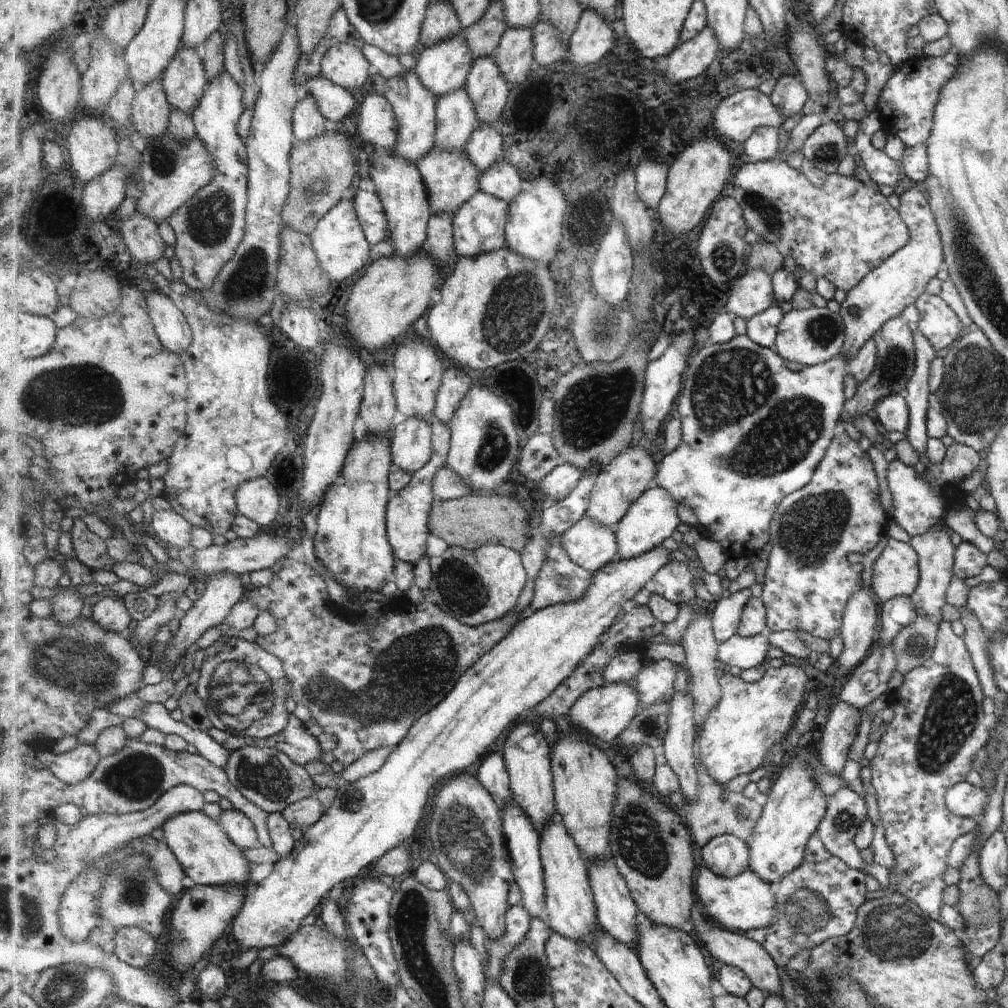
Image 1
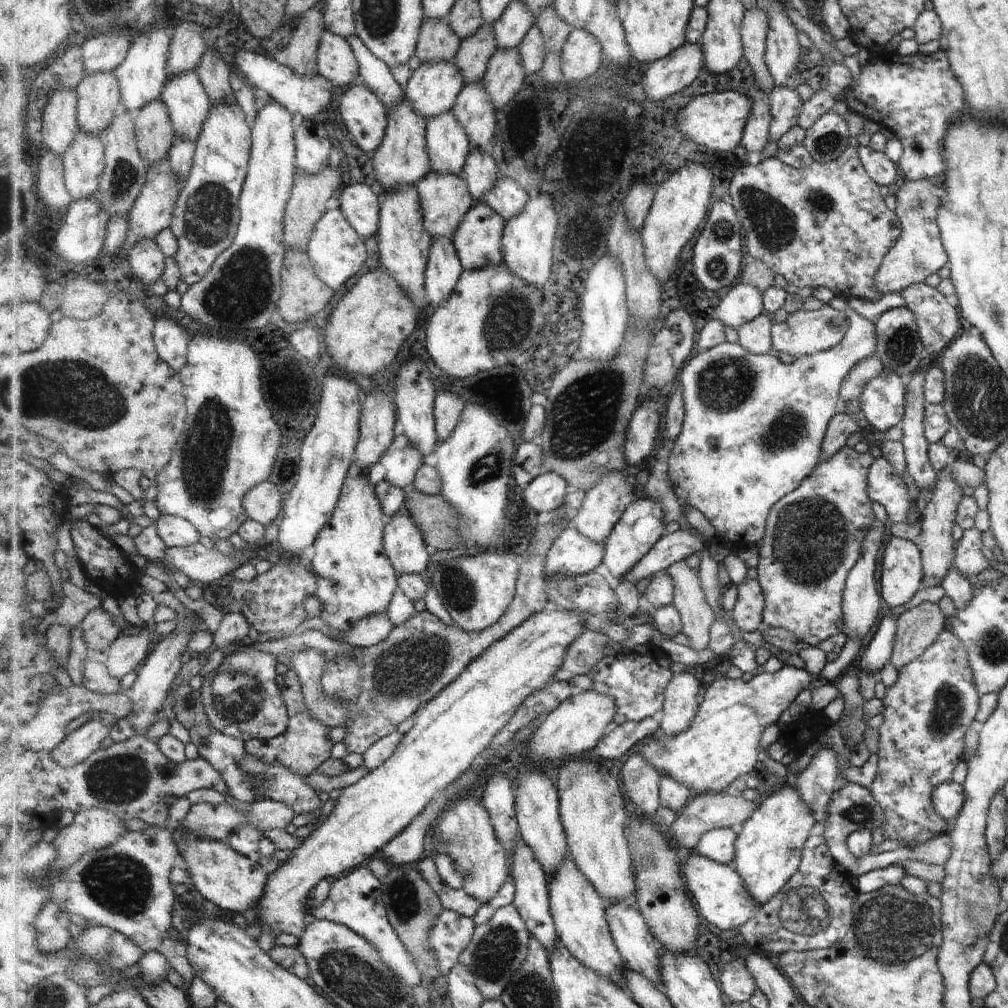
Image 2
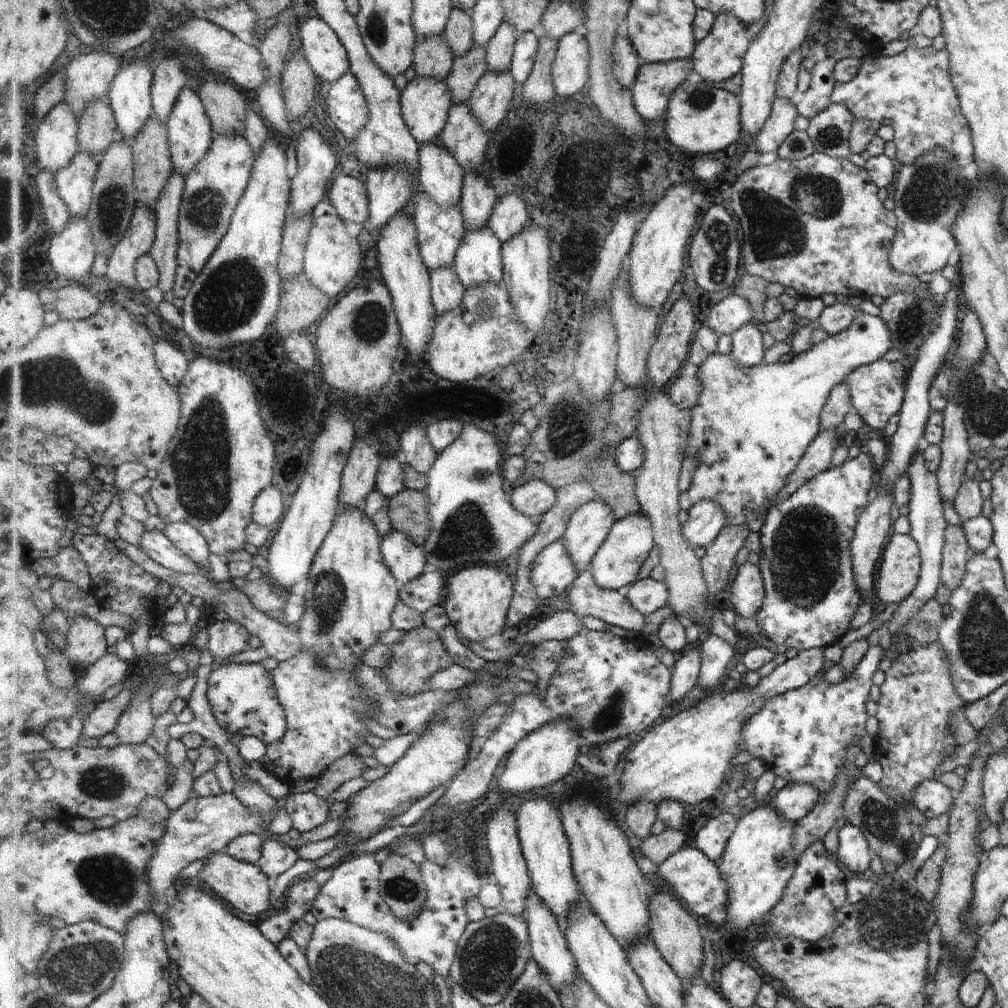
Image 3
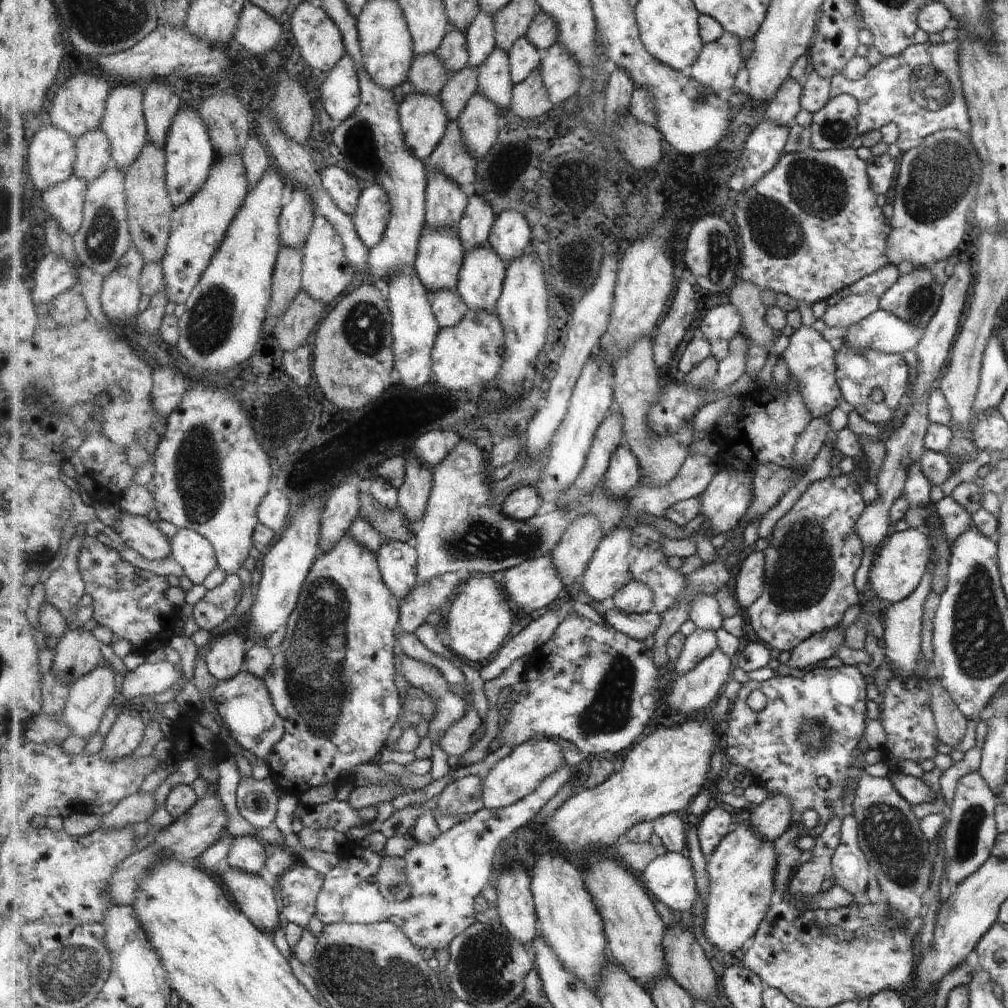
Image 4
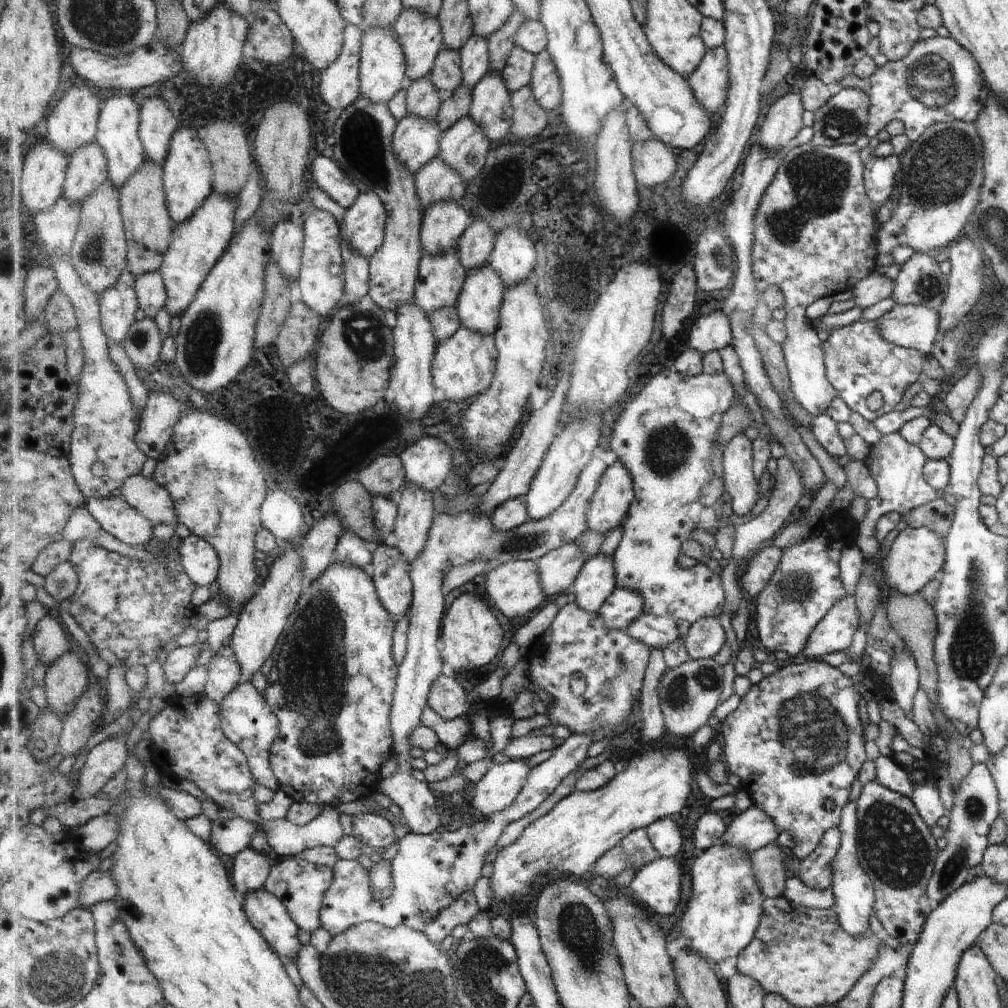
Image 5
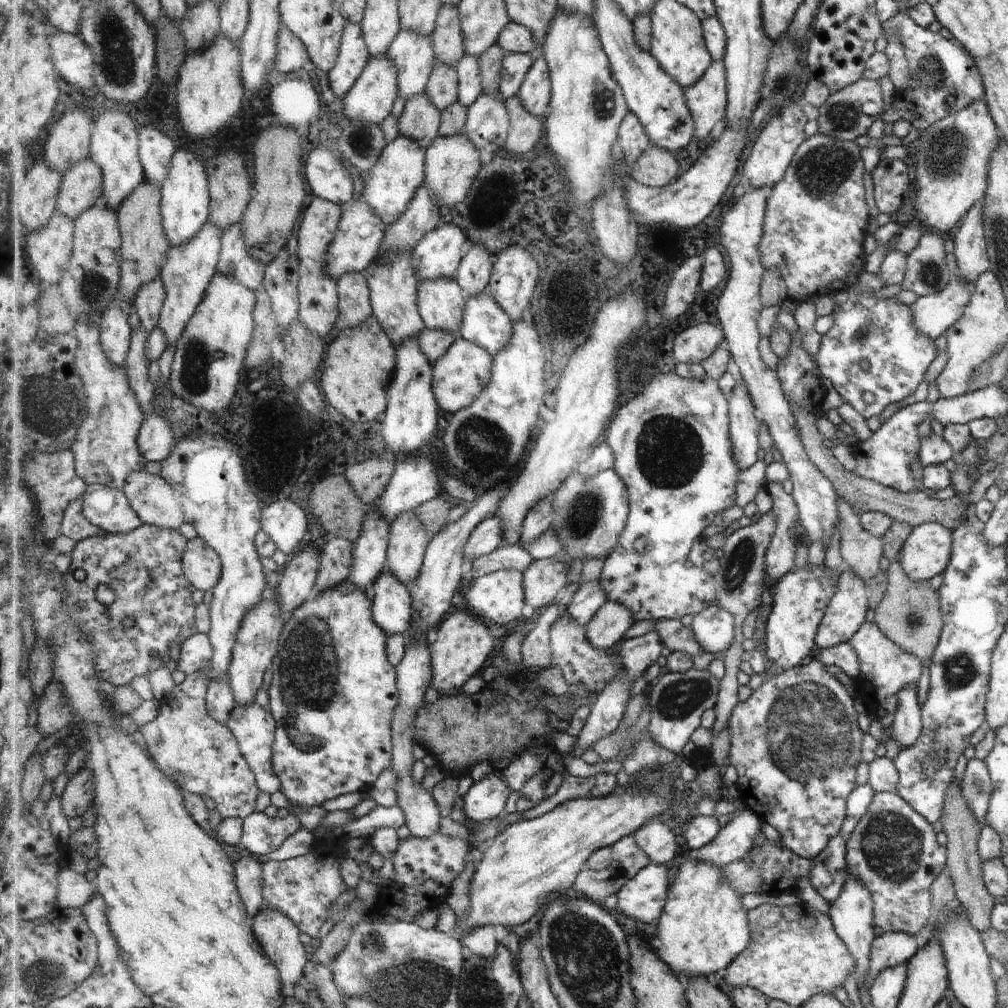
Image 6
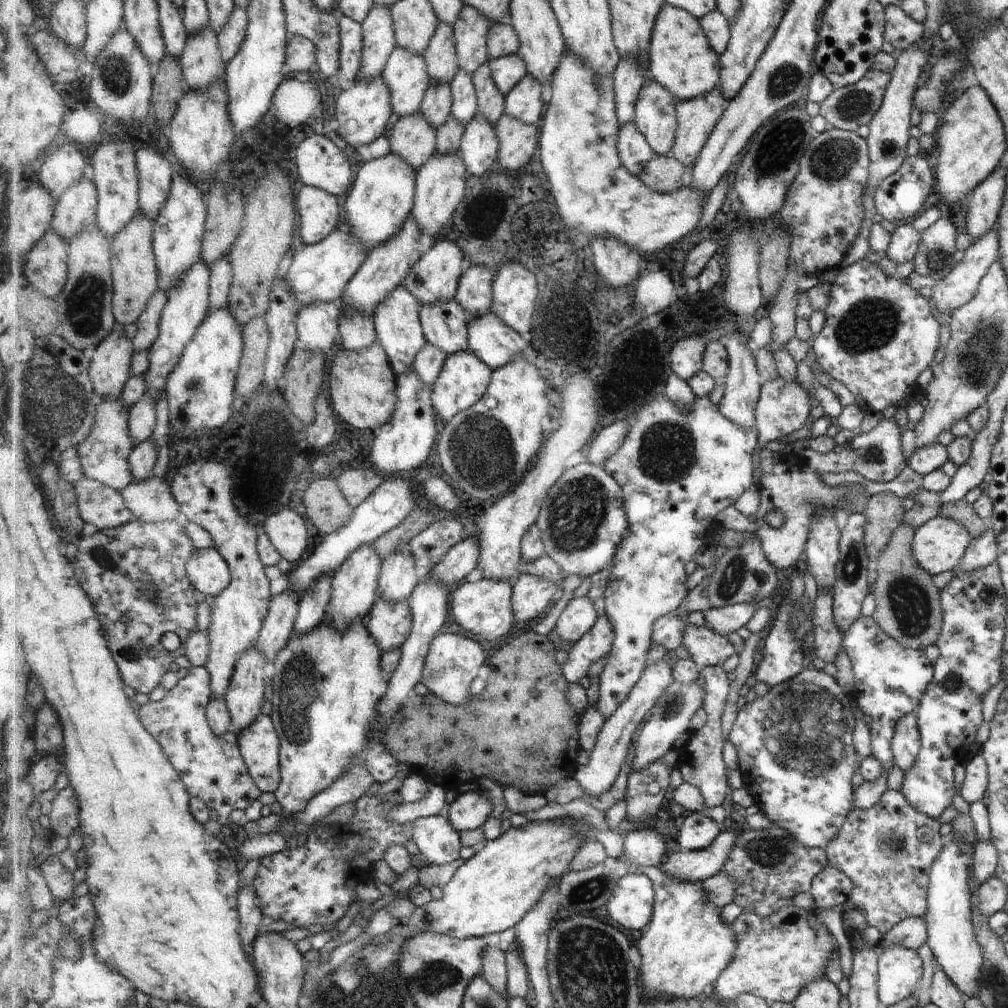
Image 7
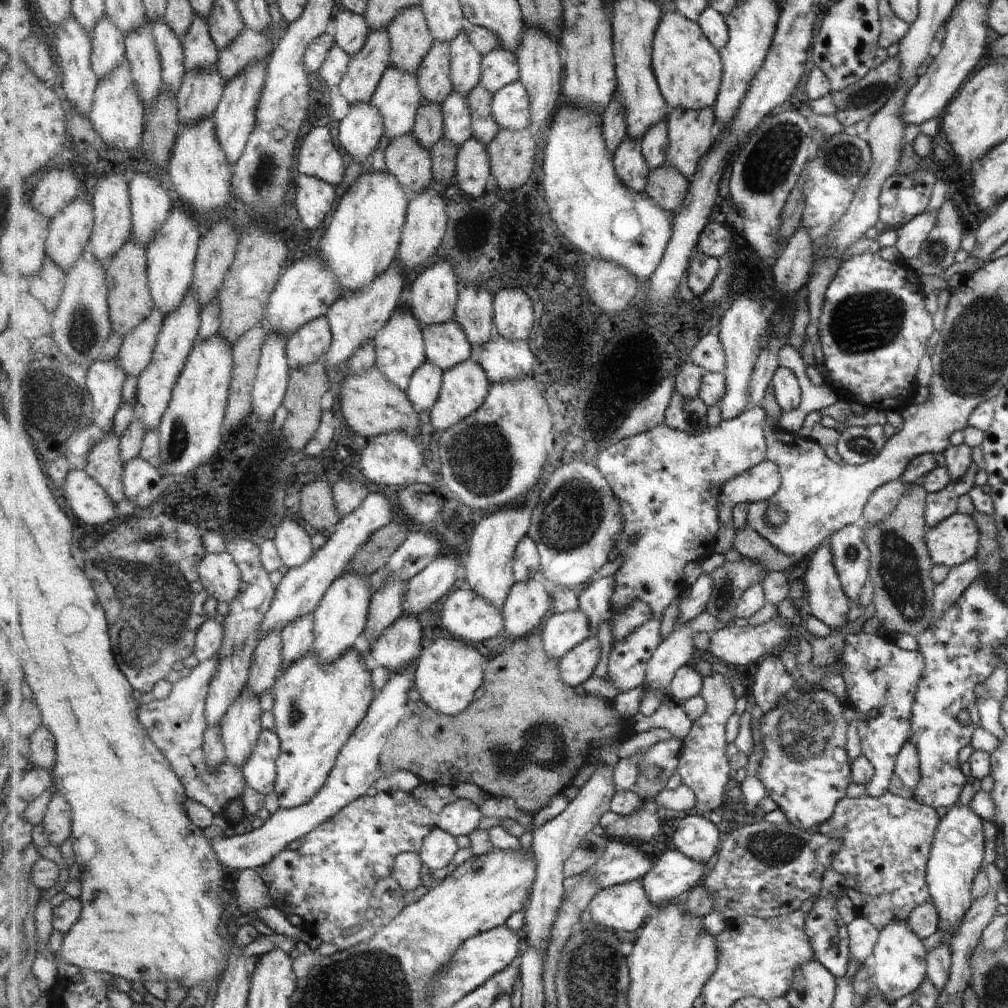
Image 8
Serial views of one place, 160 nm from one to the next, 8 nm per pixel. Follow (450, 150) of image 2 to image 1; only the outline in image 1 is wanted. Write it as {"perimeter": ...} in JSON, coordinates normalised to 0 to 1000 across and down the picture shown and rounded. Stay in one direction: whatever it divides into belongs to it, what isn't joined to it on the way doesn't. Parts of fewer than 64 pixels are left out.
{"perimeter":[[[461,86],[438,94],[433,103],[433,143],[437,148],[461,150],[474,124],[471,104]]]}

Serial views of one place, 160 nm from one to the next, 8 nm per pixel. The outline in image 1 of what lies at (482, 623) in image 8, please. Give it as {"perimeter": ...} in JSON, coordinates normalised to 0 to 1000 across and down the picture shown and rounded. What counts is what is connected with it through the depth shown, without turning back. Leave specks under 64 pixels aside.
{"perimeter":[[[584,511],[557,532],[557,540],[567,558],[586,568],[615,556],[610,527]]]}

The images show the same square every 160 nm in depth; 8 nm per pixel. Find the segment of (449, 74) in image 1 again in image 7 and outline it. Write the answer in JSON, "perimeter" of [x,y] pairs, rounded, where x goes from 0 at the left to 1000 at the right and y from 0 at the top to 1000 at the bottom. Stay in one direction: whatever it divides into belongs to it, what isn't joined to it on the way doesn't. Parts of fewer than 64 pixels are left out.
{"perimeter":[[[389,149],[375,158],[364,157],[342,194],[343,222],[362,244],[369,246],[397,231],[413,200],[413,169]]]}

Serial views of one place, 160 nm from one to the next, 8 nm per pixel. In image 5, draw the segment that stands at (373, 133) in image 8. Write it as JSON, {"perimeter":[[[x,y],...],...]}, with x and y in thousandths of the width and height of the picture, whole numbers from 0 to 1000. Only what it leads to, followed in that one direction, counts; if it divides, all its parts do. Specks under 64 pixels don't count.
{"perimeter":[[[372,23],[360,30],[357,88],[359,96],[373,102],[383,102],[405,81],[405,56],[392,25]]]}

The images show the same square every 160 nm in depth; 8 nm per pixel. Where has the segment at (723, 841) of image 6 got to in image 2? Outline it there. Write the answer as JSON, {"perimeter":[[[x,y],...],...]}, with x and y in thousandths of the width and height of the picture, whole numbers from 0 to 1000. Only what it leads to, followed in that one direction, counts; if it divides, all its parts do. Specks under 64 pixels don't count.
{"perimeter":[[[812,744],[788,775],[797,798],[805,806],[819,802],[825,787],[831,784],[828,778],[828,750],[826,744]]]}

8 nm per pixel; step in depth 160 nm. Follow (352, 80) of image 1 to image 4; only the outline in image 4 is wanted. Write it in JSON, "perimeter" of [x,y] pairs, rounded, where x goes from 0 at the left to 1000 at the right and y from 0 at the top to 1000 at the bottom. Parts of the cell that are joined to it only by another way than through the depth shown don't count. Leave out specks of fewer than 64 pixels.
{"perimeter":[[[313,1],[301,2],[297,4],[289,14],[289,31],[294,40],[296,50],[301,59],[310,69],[319,71],[319,75],[325,73],[342,57],[343,49],[338,30],[330,18],[317,8]]]}

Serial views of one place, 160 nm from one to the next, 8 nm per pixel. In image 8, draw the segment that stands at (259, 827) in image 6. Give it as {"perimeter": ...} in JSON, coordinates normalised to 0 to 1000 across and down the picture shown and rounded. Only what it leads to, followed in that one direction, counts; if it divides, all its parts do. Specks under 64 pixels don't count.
{"perimeter":[[[344,644],[334,656],[320,661],[309,645],[282,663],[277,673],[277,688],[269,703],[274,712],[273,726],[280,736],[274,754],[273,788],[281,803],[307,796],[321,782],[338,743],[364,710],[373,686],[361,650],[359,646]]]}

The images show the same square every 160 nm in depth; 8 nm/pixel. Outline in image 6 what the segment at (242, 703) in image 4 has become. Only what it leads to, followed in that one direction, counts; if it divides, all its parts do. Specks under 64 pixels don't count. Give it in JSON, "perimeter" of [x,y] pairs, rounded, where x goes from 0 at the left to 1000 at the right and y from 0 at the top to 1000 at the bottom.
{"perimeter":[[[254,694],[246,699],[235,700],[229,706],[224,718],[234,729],[238,736],[239,746],[246,753],[247,760],[254,768],[255,780],[258,784],[271,788],[275,784],[280,784],[280,776],[275,770],[271,758],[271,739],[274,735],[274,714],[273,711],[263,704]]]}

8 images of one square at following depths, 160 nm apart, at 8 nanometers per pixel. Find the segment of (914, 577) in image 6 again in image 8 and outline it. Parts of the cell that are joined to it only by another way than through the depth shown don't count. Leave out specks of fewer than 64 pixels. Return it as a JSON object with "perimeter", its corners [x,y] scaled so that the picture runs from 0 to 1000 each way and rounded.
{"perimeter":[[[948,508],[926,522],[919,522],[917,528],[924,558],[940,564],[968,551],[970,533],[966,516],[961,511]]]}

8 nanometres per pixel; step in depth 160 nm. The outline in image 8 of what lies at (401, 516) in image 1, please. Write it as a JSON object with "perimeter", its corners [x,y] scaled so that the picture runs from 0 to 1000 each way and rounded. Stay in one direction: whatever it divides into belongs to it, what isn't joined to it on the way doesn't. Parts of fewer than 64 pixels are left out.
{"perimeter":[[[412,608],[397,611],[369,637],[365,647],[376,660],[395,668],[414,657],[423,638],[414,612]]]}

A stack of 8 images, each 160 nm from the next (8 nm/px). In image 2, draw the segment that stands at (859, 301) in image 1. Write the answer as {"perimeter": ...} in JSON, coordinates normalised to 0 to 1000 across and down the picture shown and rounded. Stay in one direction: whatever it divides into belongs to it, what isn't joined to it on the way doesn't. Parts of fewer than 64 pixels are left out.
{"perimeter":[[[931,176],[927,179],[913,178],[902,180],[897,178],[895,186],[888,190],[888,208],[886,208],[893,225],[890,239],[876,254],[874,263],[870,266],[866,283],[872,295],[890,290],[908,282],[917,280],[939,260],[939,252],[934,242],[932,226],[930,225],[930,206],[934,204],[934,196],[926,194],[923,187],[931,183]]]}

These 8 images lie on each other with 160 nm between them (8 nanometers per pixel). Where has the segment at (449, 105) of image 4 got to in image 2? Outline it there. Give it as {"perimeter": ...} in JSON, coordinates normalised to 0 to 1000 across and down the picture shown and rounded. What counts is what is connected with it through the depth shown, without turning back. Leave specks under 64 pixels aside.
{"perimeter":[[[480,24],[473,34],[458,40],[451,63],[461,77],[460,85],[467,81],[477,81],[484,72],[485,62],[494,50],[489,30]]]}

